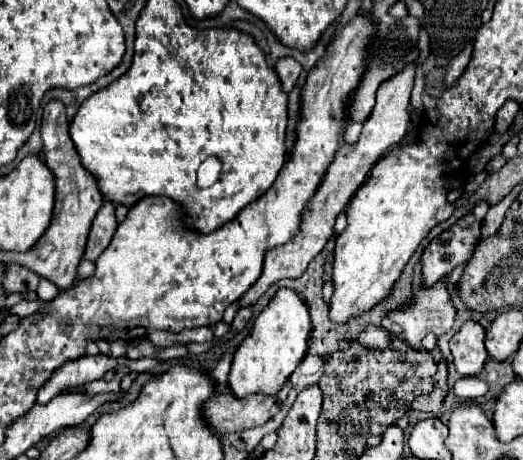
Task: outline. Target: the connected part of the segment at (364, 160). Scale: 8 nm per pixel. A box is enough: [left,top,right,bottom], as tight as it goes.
[238,64,414,308]

